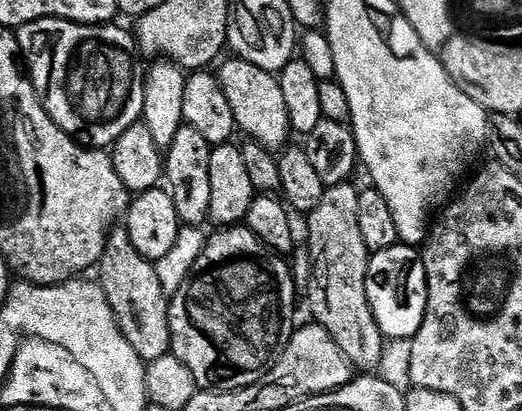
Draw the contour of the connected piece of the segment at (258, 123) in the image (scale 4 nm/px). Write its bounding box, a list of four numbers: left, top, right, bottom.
[216,60,292,151]

